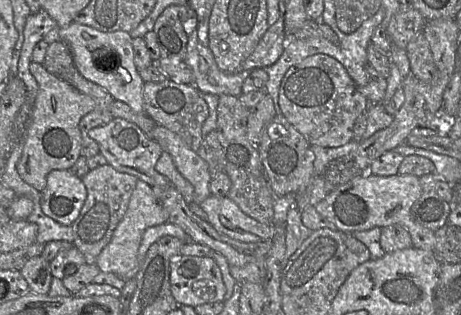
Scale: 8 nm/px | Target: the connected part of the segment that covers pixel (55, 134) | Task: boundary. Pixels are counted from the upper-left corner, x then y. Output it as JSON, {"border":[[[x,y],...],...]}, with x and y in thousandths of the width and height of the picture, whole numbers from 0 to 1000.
{"border":[[[69,194],[63,219],[80,257],[82,295],[54,410],[50,476],[37,517],[37,546],[50,575],[91,610],[102,587],[102,556],[108,543],[150,540],[174,498],[178,438],[171,384],[206,343],[206,321],[104,229],[87,200]]]}

